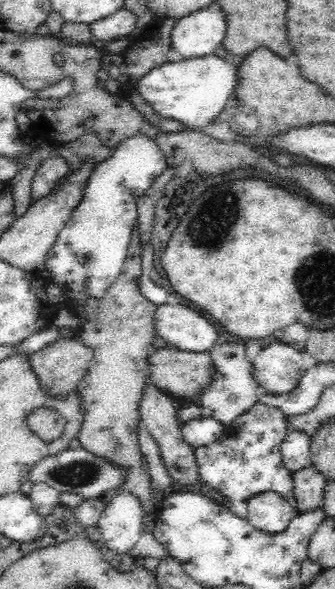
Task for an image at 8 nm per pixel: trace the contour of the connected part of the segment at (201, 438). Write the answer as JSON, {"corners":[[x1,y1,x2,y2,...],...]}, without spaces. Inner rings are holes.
{"corners":[[215,417,198,418,198,420,190,420,182,423,180,430,185,441,191,447,208,446,220,443,223,436,225,425]]}

